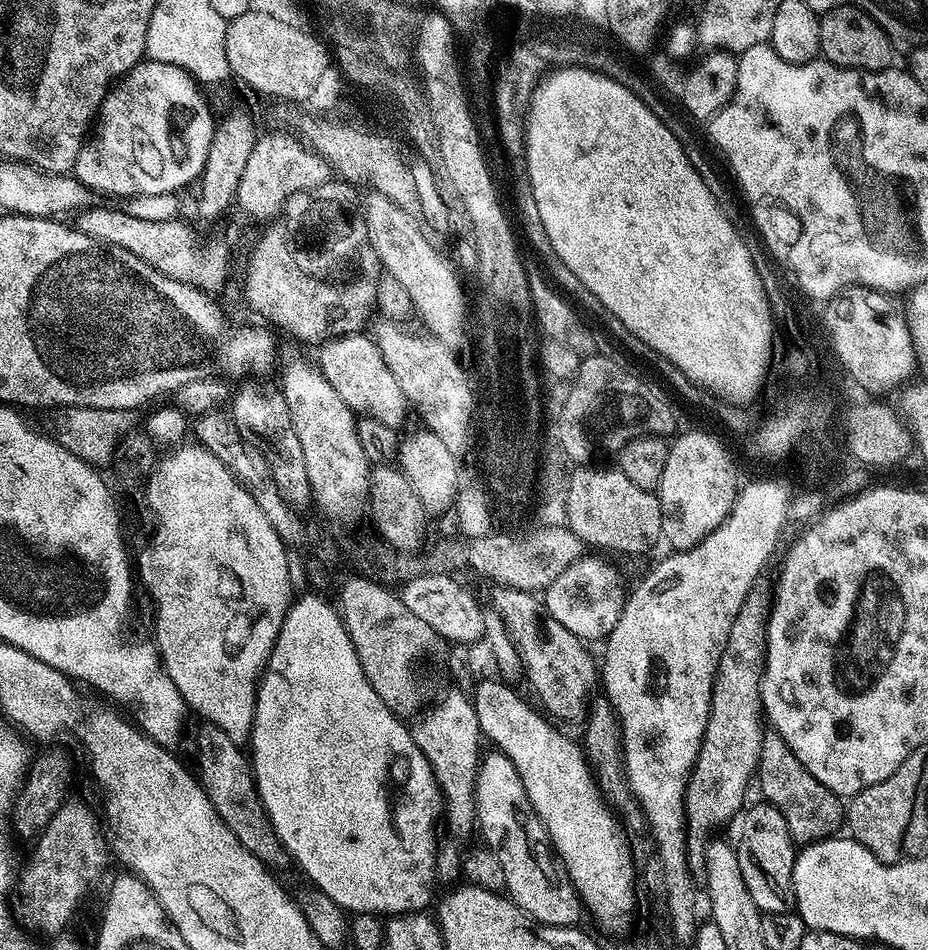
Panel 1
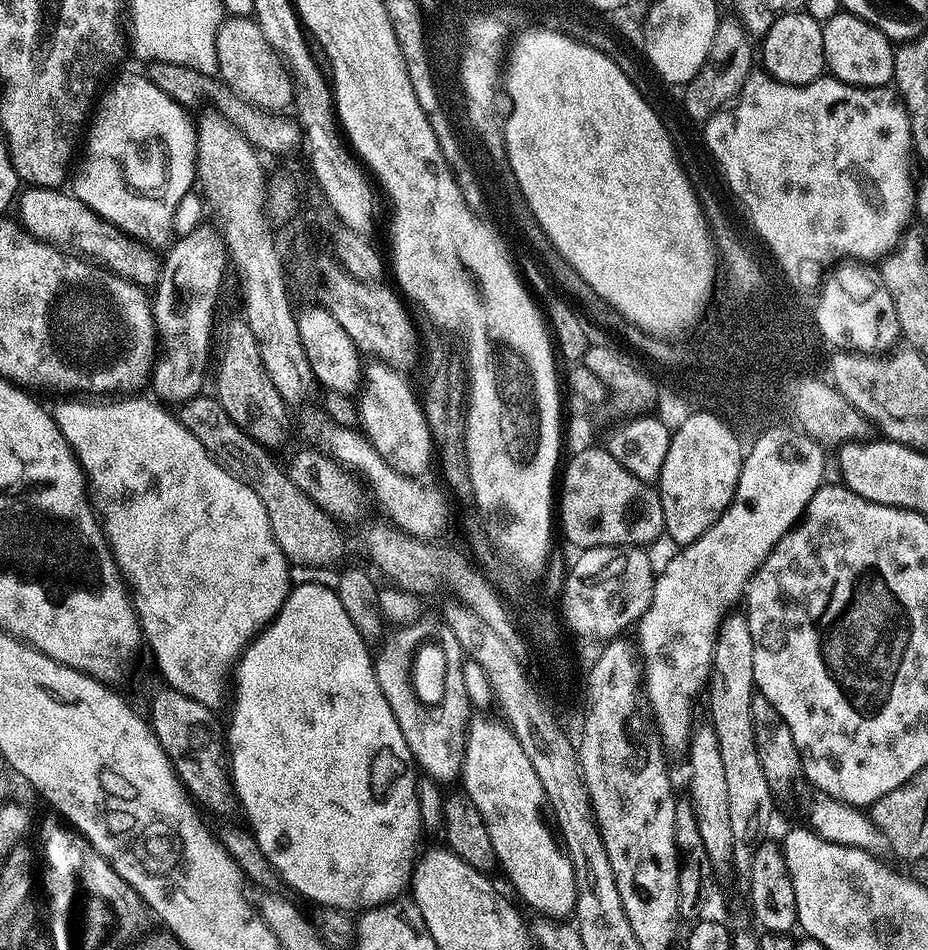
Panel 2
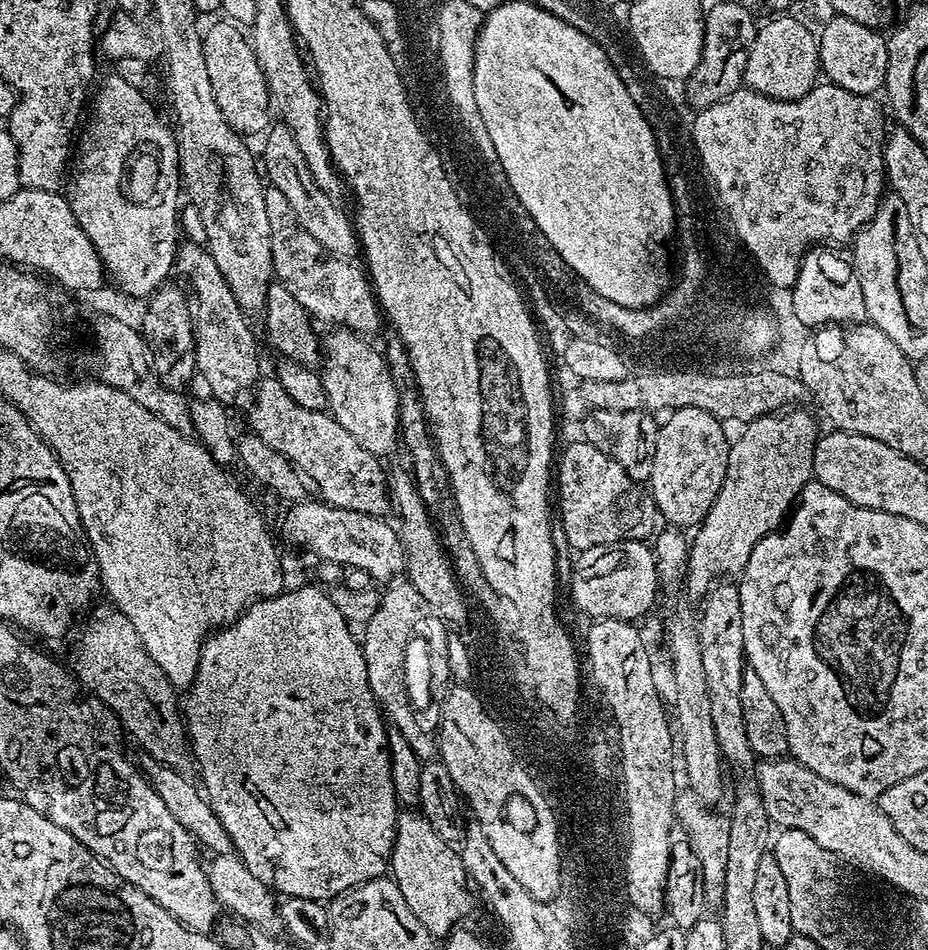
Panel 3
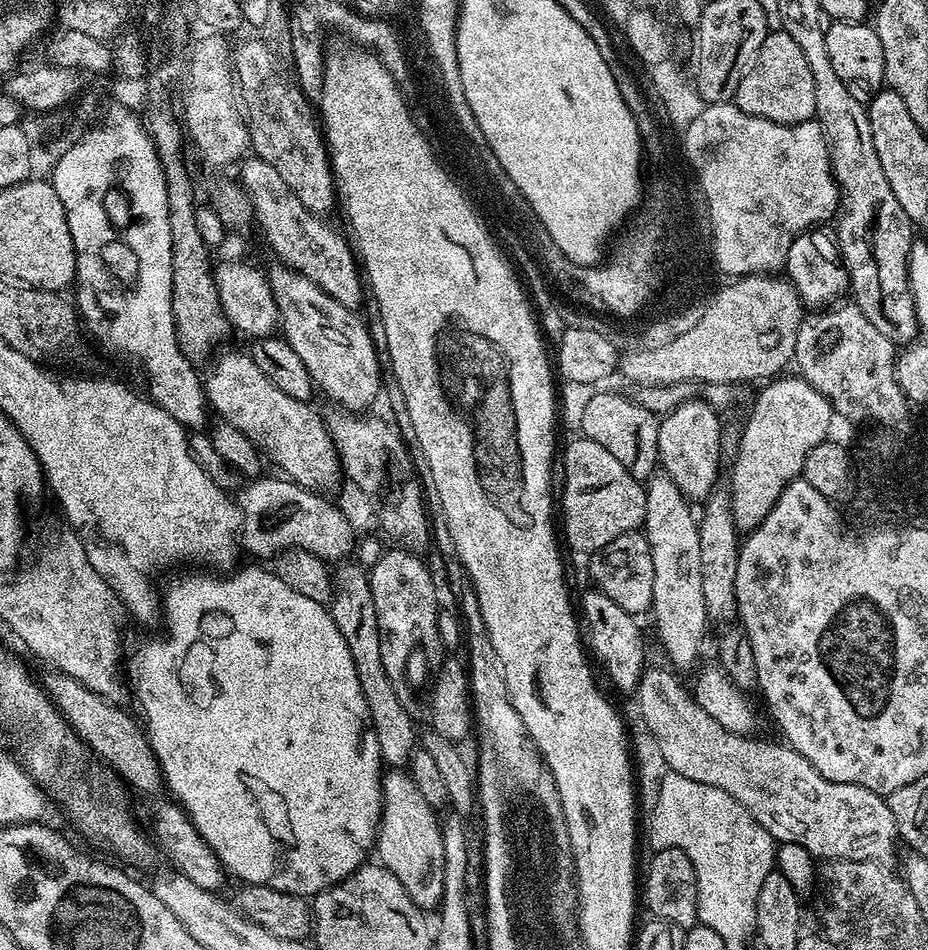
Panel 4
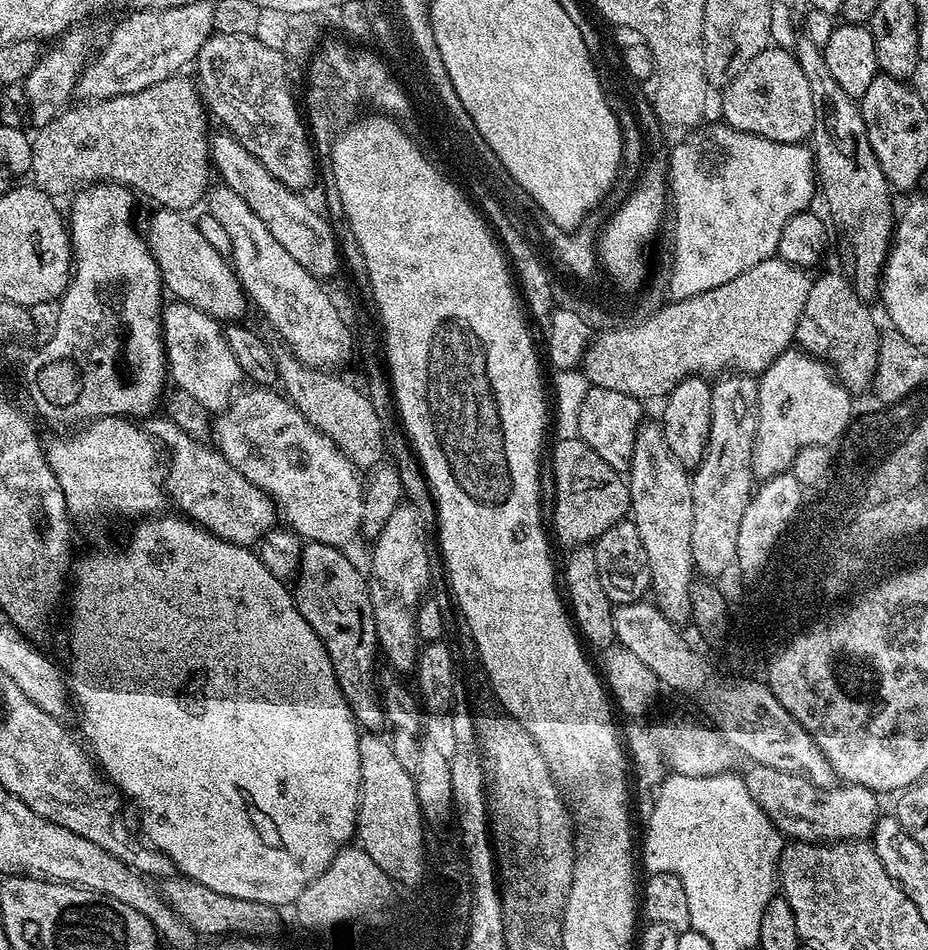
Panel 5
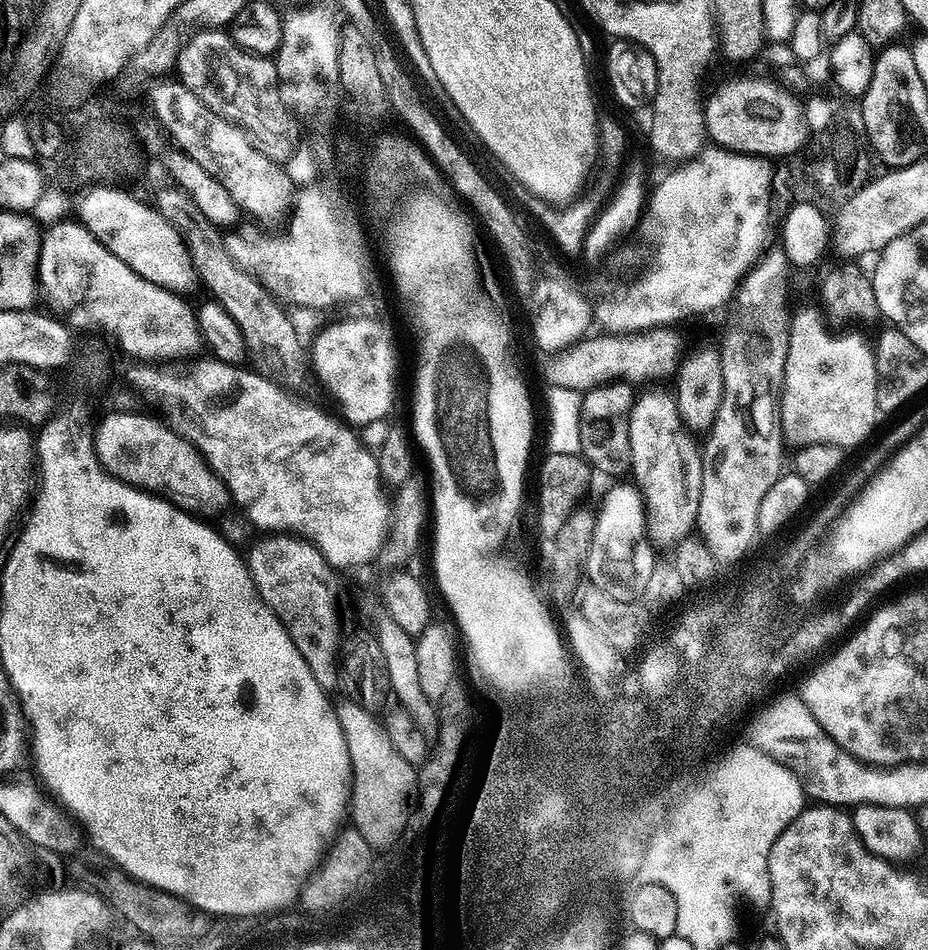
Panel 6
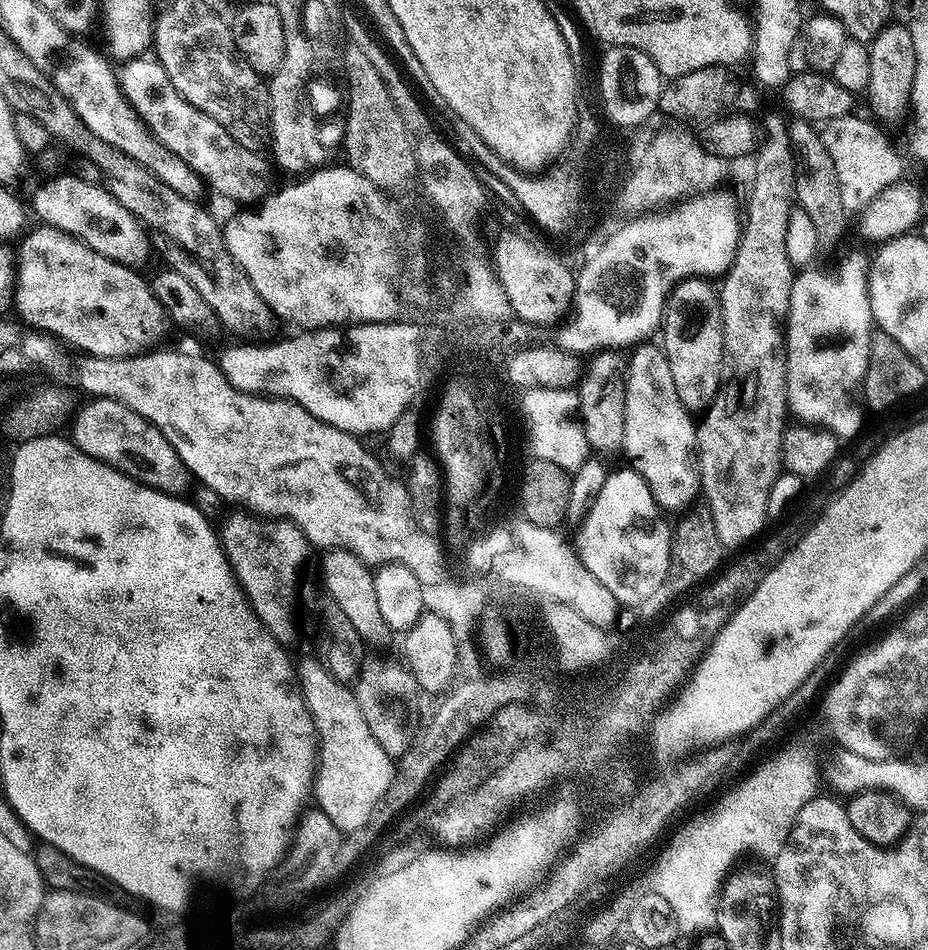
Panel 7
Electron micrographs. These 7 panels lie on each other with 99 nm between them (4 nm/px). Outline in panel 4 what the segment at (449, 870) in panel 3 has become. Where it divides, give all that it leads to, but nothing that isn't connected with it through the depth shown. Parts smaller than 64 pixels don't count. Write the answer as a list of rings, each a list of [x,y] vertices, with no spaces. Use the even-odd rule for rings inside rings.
[[[407,771],[389,773],[382,780],[380,830],[374,845],[375,851],[380,851],[379,863],[402,882],[421,910],[435,909],[441,902],[444,878],[443,834],[441,821],[436,820],[437,809],[422,796],[415,779],[408,777]]]

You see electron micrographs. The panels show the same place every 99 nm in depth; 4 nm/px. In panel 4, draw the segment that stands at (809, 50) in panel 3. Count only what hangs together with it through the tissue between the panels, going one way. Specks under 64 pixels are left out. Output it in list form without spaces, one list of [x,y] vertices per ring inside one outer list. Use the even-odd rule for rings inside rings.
[[[769,31],[756,51],[756,59],[748,65],[740,80],[734,102],[746,114],[754,114],[779,124],[797,124],[815,117],[814,74],[810,74],[810,62],[806,62],[802,46],[798,46],[798,42],[794,42],[788,32]]]

